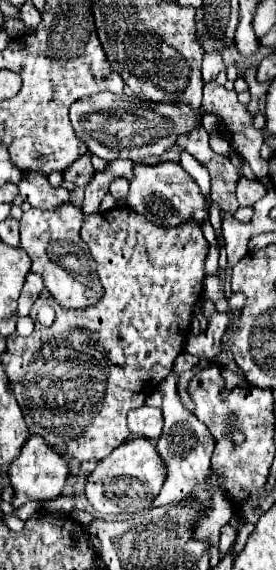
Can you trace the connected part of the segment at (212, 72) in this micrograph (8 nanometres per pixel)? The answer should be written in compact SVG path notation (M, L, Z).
M207 53L203 57L203 83L207 81L215 81L219 71L223 71L225 65L223 65L223 59L219 53Z

